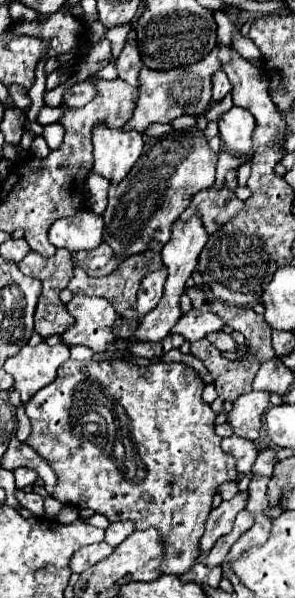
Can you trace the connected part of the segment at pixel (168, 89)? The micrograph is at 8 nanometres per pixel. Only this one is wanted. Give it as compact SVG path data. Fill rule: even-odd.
M218 46L204 56L200 62L194 62L190 66L172 68L172 70L150 70L142 68L140 72L140 98L136 102L132 118L126 122L124 130L138 130L144 132L154 122L170 122L182 114L204 114L204 110L210 106L212 100L212 74L220 70L220 58L218 58Z

